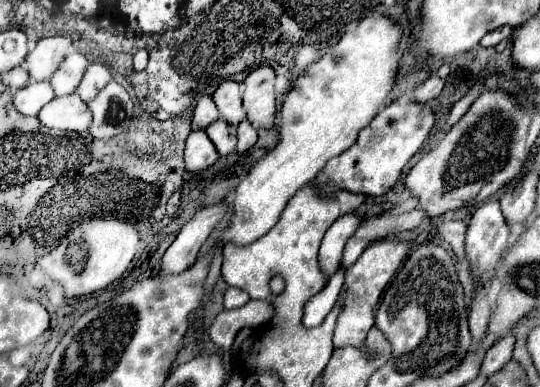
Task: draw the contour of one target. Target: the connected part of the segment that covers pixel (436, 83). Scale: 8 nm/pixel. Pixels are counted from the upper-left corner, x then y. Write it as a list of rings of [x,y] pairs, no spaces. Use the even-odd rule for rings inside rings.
[[[432,74],[428,80],[424,80],[424,82],[420,82],[420,84],[416,86],[412,100],[418,102],[418,104],[426,104],[426,102],[434,100],[434,98],[440,94],[442,86],[444,86],[444,80],[438,78],[436,74]]]

